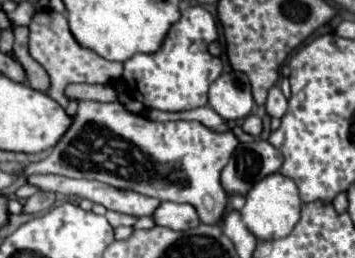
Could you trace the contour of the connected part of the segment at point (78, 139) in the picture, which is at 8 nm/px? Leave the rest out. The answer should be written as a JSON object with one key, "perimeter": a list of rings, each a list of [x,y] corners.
{"perimeter":[[[78,101],[78,111],[72,127],[58,141],[52,153],[38,161],[24,165],[24,175],[64,175],[76,179],[96,179],[116,189],[128,189],[142,193],[146,197],[156,197],[160,201],[188,203],[196,209],[198,217],[206,225],[218,225],[224,219],[226,193],[220,185],[220,171],[228,163],[232,151],[238,147],[238,137],[228,133],[216,133],[200,121],[168,121],[156,123],[142,115],[128,113],[120,103],[96,103],[96,101]]]}

